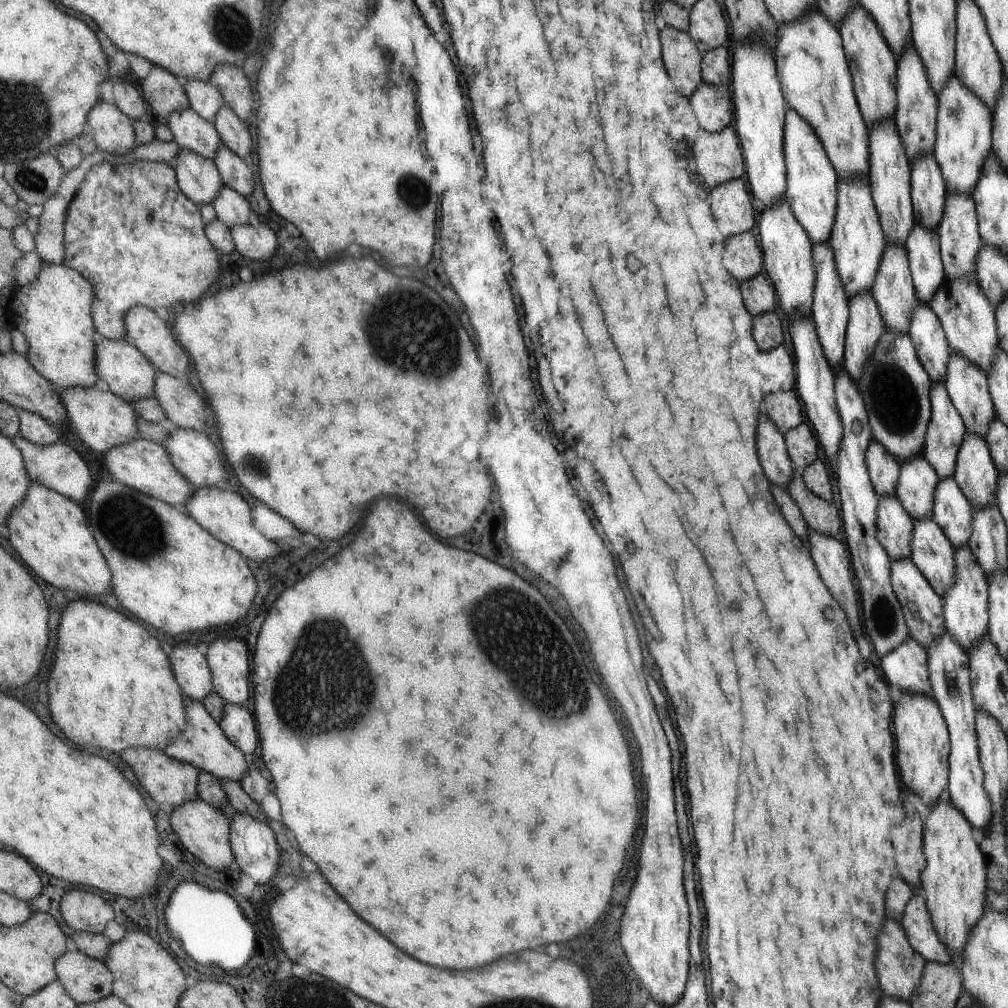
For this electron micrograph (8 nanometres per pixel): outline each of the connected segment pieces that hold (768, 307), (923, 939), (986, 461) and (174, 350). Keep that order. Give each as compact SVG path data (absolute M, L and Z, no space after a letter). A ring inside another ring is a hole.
M761 274L743 280L743 302L747 302L747 310L751 310L755 316L773 312L773 308L776 308L775 295L771 284Z
M923 894L911 895L905 904L901 918L901 926L906 931L910 945L927 961L947 963L951 961L950 954L942 940L938 937L931 922L930 911L926 907Z
M965 430L953 477L971 507L981 509L987 505L997 506L998 475L986 442Z
M132 306L125 315L127 339L139 348L147 362L159 372L172 377L186 376L187 354L179 348L151 308Z

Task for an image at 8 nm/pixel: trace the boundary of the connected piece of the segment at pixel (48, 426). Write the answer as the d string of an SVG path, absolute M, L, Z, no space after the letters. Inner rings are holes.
M18 409L18 413L20 434L28 441L43 446L60 442L60 434L55 431L55 427L46 418L27 409Z

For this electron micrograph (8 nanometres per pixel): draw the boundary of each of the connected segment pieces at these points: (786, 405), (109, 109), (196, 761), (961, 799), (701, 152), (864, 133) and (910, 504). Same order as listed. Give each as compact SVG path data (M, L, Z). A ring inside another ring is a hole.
M793 389L766 394L763 398L763 406L765 406L765 414L771 418L783 435L786 430L805 420L801 412L801 404Z
M98 102L87 114L87 126L95 149L123 154L133 148L136 141L135 125L115 102Z
M187 698L186 722L186 726L183 727L178 737L173 742L167 742L167 748L163 748L165 754L178 761L191 763L191 766L199 771L210 772L217 780L231 779L240 782L243 773L246 773L248 757L226 737L222 727L208 713L201 701Z
M946 631L934 640L926 650L932 698L938 703L942 717L950 730L950 784L949 802L965 815L967 822L977 833L986 831L990 825L991 809L989 795L982 785L982 767L978 757L977 730L974 713L976 712L970 687L969 658L958 643Z
M731 124L725 125L719 132L714 133L699 130L699 138L695 138L695 164L699 166L699 174L707 178L707 186L713 188L713 186L721 185L722 182L730 181L731 178L739 178L743 172L746 172L739 143Z
M817 8L809 9L813 14L807 14L803 22L793 22L791 26L779 25L779 50L775 50L775 66L779 66L779 82L783 82L783 94L787 94L787 104L809 124L818 135L818 139L834 167L839 179L869 178L870 148L868 147L868 130L865 119L858 109L858 103L853 96L853 76L850 74L849 62L842 49L842 39L838 30L832 25L826 15Z
M921 454L899 463L900 470L894 496L914 519L930 517L938 473Z

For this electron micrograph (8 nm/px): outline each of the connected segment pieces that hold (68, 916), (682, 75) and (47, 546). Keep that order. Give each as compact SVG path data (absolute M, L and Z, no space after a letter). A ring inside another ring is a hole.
M69 890L61 898L60 910L66 924L75 932L103 934L107 924L116 919L113 906L87 890Z
M675 27L663 28L663 62L667 62L667 74L671 74L671 82L679 86L681 94L693 93L701 82L699 64L702 64L701 54L695 42L685 31L675 30Z
M32 480L27 496L23 502L15 506L13 512L8 516L6 524L9 526L9 532L11 532L9 538L15 546L15 550L19 554L23 554L23 558L29 562L29 566L35 568L35 572L41 574L49 584L79 592L81 596L99 596L111 586L111 568L91 532L85 508L86 506L67 495L53 490L42 482Z

